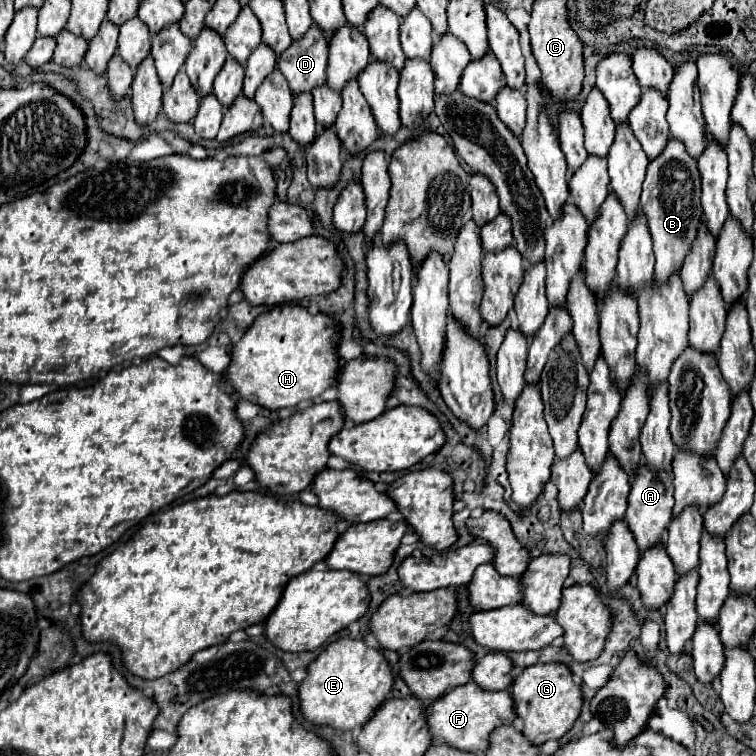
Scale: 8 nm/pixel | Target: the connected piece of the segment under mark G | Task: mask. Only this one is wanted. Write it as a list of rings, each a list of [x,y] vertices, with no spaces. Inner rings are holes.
[[[550,662],[528,666],[512,684],[512,696],[516,702],[516,714],[524,720],[524,734],[534,744],[544,744],[548,740],[558,740],[572,730],[584,704],[582,686],[574,680],[568,666]]]

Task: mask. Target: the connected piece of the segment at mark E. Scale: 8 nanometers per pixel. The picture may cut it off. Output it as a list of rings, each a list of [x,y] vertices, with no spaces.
[[[340,638],[308,666],[308,678],[300,684],[300,708],[310,722],[354,730],[356,726],[364,726],[378,706],[388,700],[392,686],[394,672],[376,648],[370,648],[360,638]]]

